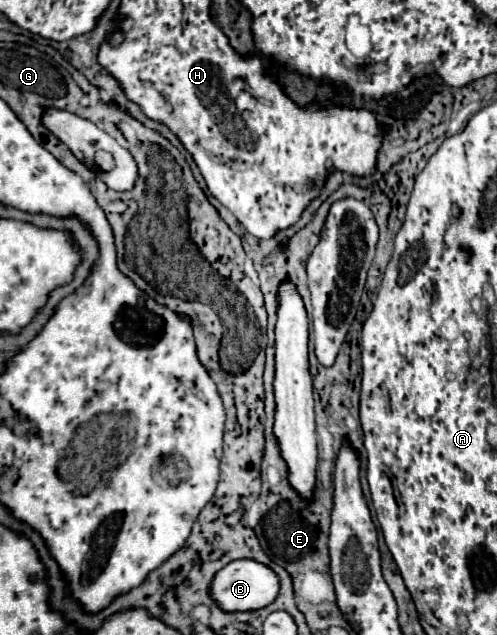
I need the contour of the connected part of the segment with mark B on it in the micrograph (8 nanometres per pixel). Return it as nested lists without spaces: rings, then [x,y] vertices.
[[[234,560],[216,572],[210,586],[210,598],[224,612],[246,612],[264,608],[270,602],[274,602],[274,598],[278,596],[278,588],[280,588],[278,576],[268,566],[254,560]]]

